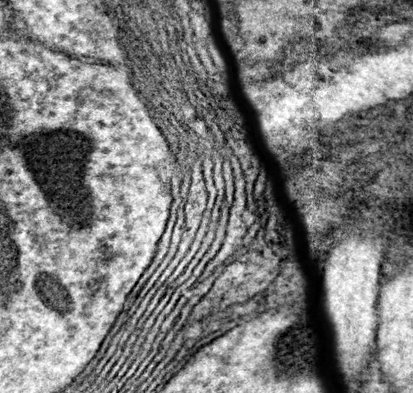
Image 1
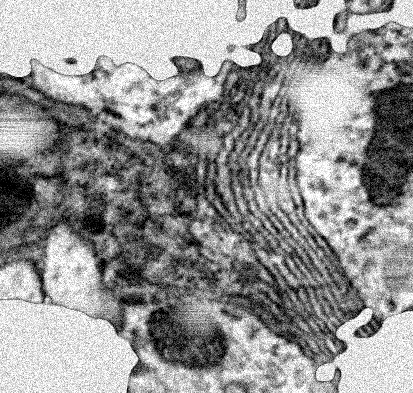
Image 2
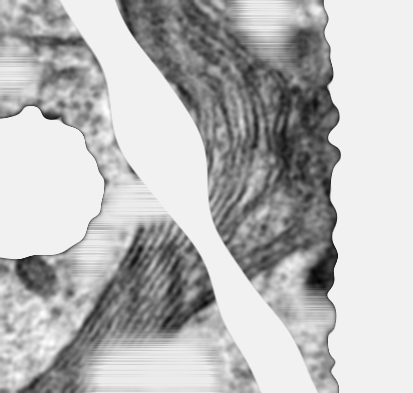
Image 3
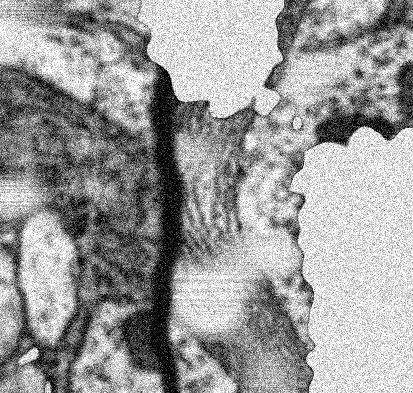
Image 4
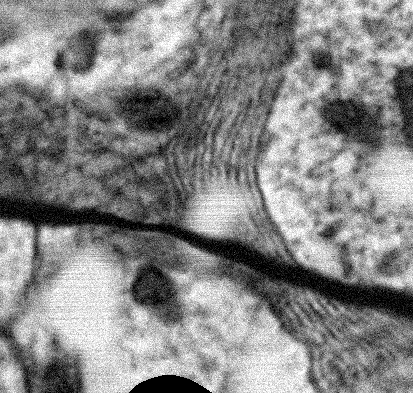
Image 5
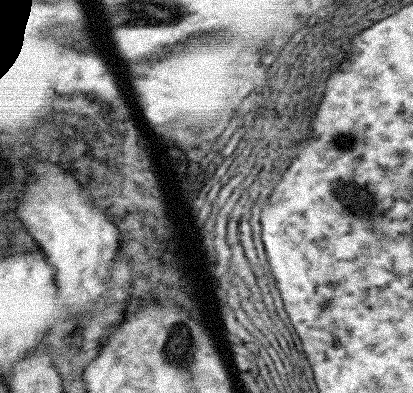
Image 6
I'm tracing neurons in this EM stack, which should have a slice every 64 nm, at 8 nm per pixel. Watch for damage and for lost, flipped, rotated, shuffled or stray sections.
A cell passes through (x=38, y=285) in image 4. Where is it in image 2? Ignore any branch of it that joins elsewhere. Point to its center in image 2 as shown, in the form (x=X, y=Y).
(x=71, y=280)

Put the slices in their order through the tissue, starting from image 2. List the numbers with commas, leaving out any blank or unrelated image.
2, 4, 1, 3, 5, 6

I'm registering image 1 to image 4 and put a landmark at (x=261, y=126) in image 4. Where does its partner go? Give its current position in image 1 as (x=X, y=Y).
(x=149, y=139)

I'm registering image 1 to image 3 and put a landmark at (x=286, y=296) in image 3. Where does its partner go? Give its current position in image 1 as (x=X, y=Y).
(x=257, y=355)

